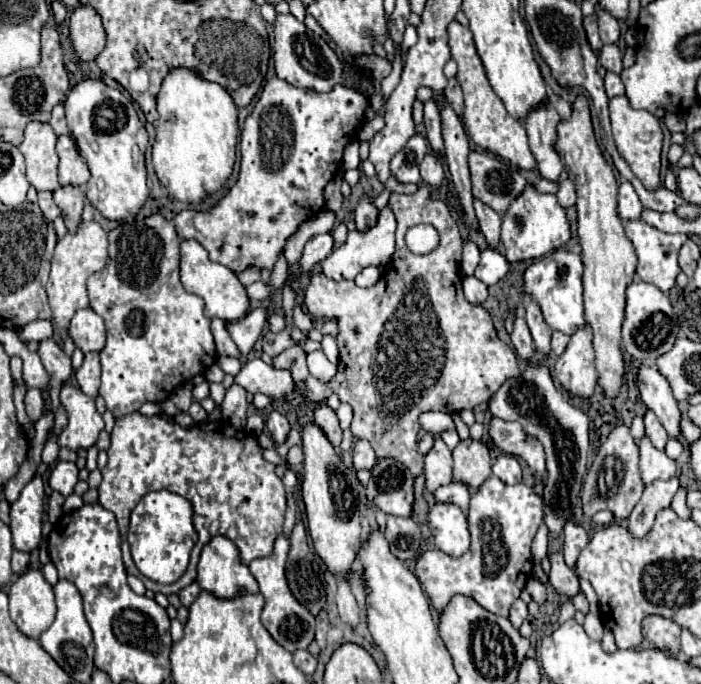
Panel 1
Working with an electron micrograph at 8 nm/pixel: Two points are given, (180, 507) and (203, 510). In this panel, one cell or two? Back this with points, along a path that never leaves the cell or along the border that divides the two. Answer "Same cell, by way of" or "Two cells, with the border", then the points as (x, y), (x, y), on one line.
Two cells, with the border (193, 549), (199, 536), (194, 526), (192, 503), (187, 498), (166, 489), (151, 491), (143, 496)

